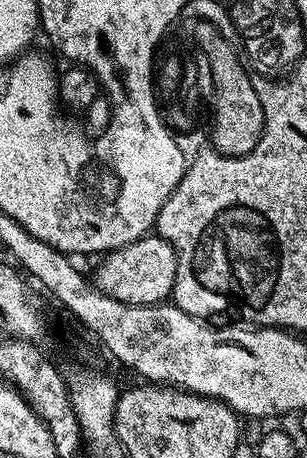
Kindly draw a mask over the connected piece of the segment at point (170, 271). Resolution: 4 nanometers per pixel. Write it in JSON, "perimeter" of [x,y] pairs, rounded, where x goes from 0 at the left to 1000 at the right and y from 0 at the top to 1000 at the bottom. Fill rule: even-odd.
{"perimeter":[[[485,511],[394,541],[368,541],[313,585],[306,627],[401,664],[531,664],[557,648],[580,590],[573,550],[528,517]]]}

